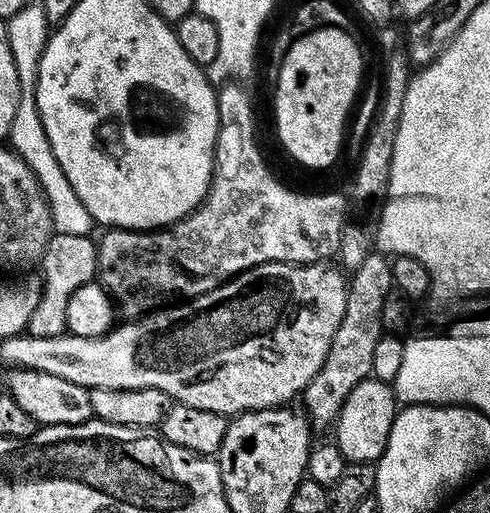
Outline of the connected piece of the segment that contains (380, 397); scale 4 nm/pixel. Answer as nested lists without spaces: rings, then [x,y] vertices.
[[[368,377],[347,395],[334,425],[334,442],[349,463],[375,463],[388,446],[390,430],[398,411],[395,389],[387,382]]]

